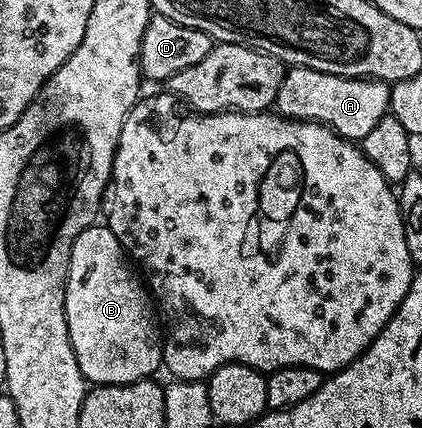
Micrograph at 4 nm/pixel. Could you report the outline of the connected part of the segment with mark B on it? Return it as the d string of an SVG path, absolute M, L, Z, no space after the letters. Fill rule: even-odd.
M94 222L89 227L84 228L79 234L79 238L75 238L75 242L71 246L71 258L69 259L69 273L65 279L65 317L67 318L67 330L71 338L71 346L75 350L75 362L79 362L79 370L84 374L86 381L90 385L100 386L103 384L134 384L136 380L148 380L154 375L156 368L160 369L163 364L163 328L157 325L158 313L155 311L154 301L151 299L151 293L143 283L142 277L135 271L134 265L131 263L130 257L127 255L125 248L119 242L119 238L115 238L115 234L111 234L108 226L101 222Z

